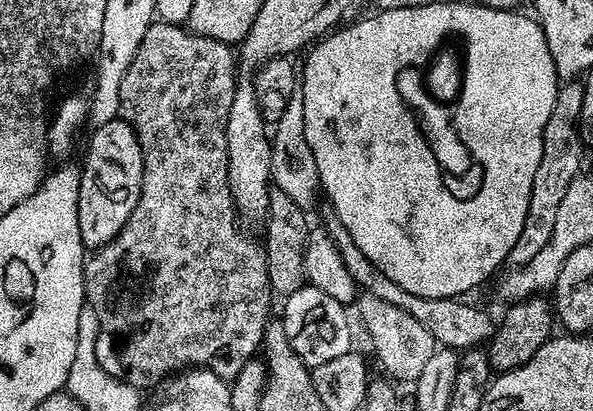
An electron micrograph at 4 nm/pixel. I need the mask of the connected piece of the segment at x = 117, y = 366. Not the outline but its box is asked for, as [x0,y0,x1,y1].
[85,22,275,390]

